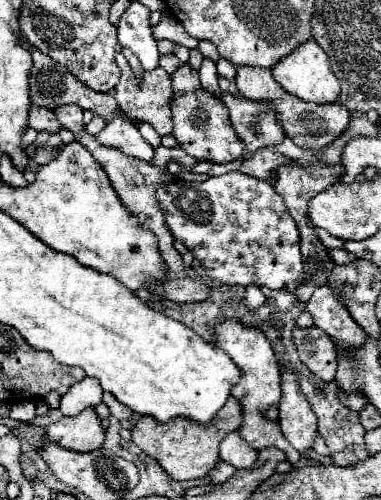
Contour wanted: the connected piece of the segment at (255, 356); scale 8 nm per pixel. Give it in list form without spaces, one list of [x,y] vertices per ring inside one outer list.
[[[224,320],[216,326],[216,346],[224,348],[230,358],[238,364],[238,368],[242,370],[242,378],[236,384],[236,388],[232,388],[232,396],[242,404],[242,424],[240,424],[240,436],[244,436],[244,440],[256,448],[268,448],[268,446],[276,446],[286,454],[286,460],[290,464],[296,464],[300,460],[300,452],[296,448],[292,448],[292,444],[284,438],[282,428],[280,428],[280,420],[268,420],[266,418],[266,410],[280,404],[282,398],[282,388],[280,388],[280,366],[278,360],[274,356],[274,350],[270,346],[270,342],[266,340],[264,332],[258,328],[246,328],[242,324],[238,324],[238,320]]]

